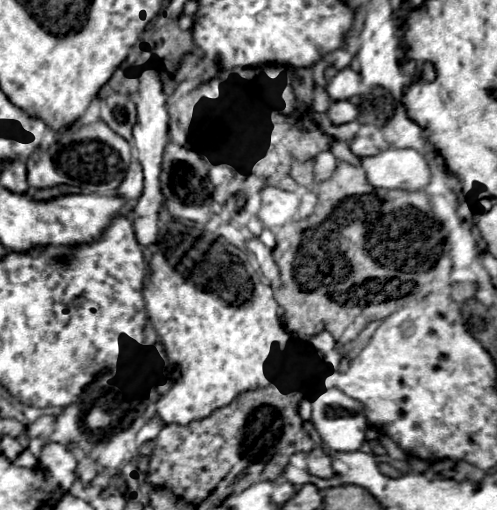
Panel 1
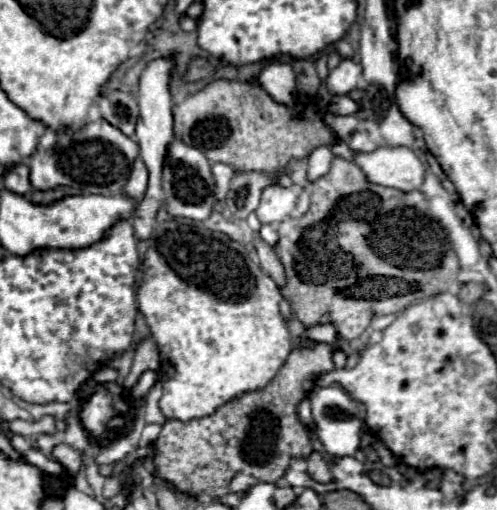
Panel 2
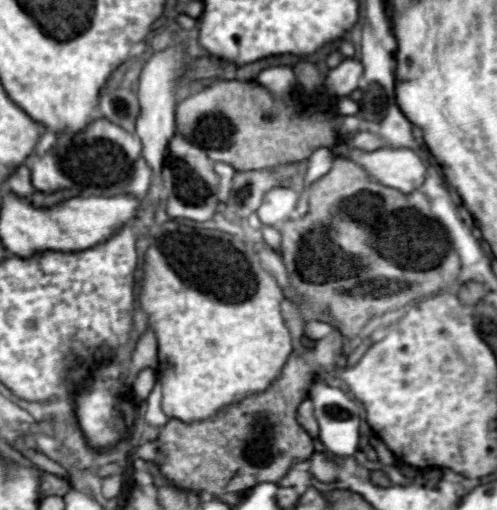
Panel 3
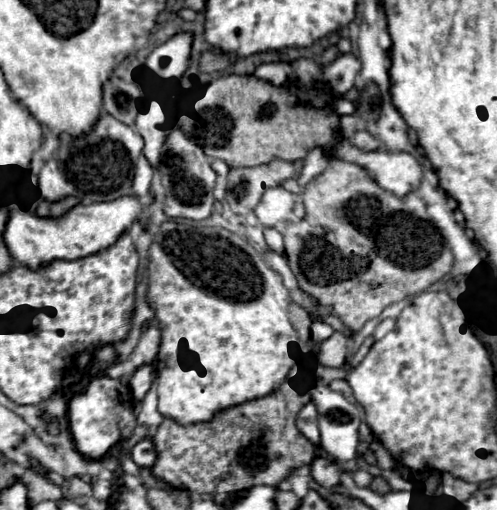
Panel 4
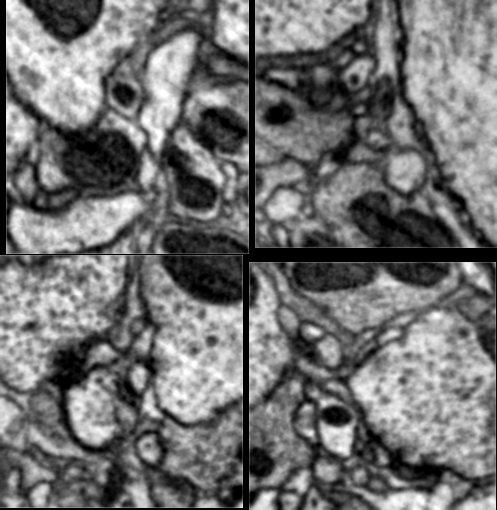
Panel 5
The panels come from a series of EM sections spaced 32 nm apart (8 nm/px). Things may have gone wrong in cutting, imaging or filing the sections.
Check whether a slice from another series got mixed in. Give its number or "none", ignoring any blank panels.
none

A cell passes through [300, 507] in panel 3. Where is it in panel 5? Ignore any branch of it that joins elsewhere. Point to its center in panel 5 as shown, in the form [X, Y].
[317, 507]

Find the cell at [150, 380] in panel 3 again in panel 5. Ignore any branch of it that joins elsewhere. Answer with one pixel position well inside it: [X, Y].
[138, 371]

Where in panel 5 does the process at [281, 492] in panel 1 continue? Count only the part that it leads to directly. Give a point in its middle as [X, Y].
[292, 504]

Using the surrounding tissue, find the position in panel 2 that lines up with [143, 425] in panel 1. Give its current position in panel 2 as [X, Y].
[144, 422]

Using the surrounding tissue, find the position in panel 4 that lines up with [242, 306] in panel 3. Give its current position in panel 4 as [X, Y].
[248, 305]

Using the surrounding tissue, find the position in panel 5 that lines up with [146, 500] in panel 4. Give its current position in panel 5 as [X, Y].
[149, 495]

